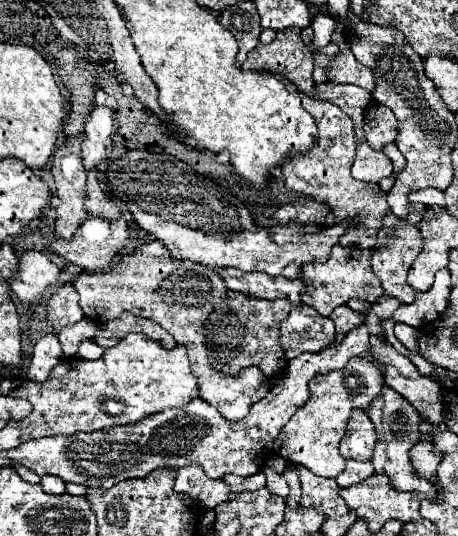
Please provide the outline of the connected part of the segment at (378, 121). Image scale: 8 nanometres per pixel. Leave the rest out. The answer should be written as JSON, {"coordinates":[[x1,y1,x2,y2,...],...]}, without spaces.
{"coordinates":[[372,101,364,115,364,133,368,145,380,151,382,145,392,143,396,139,396,129,398,129,398,121,394,113,384,105]]}

